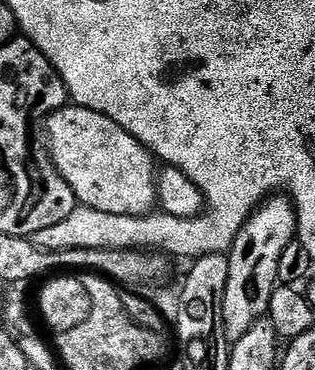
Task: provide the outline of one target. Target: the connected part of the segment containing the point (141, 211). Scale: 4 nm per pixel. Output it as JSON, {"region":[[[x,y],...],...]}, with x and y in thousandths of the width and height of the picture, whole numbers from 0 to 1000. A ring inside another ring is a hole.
{"region":[[[200,289],[149,327],[149,397],[197,484],[267,559],[349,589],[467,584],[489,570],[498,546],[492,424],[403,362],[390,341],[352,330],[352,319],[302,297]]]}

